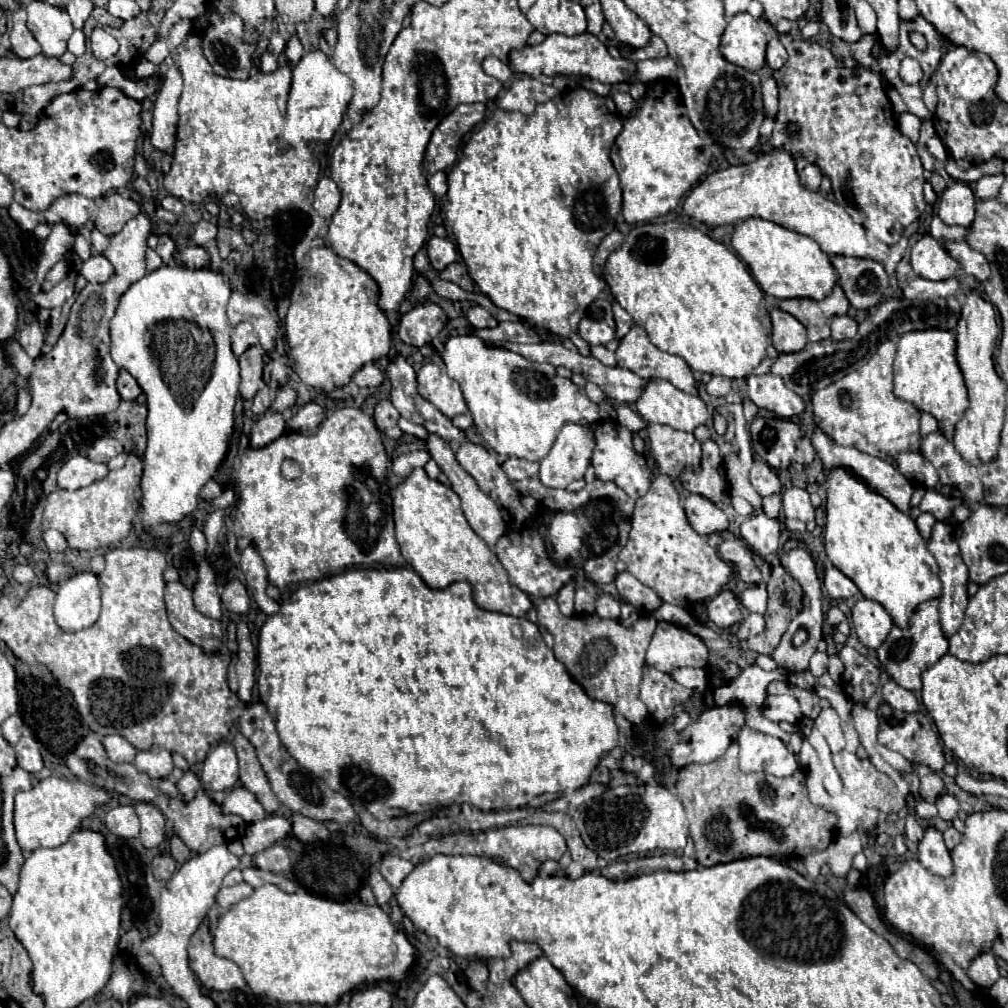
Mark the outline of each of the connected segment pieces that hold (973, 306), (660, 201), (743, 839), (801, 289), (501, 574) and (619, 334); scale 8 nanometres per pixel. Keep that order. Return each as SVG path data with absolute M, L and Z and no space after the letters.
M977 291L967 293L961 305L961 317L957 321L953 335L955 335L957 365L963 375L965 387L969 391L969 401L971 401L961 421L955 425L953 445L969 465L981 465L981 463L993 461L997 455L1007 401L1005 401L1005 385L995 375L993 361L991 361L995 339L999 335L999 327L995 321L995 309L987 301L983 301Z
M649 87L639 111L629 117L623 131L611 147L611 163L619 175L622 191L622 215L628 224L650 222L651 219L666 215L680 207L683 197L693 185L706 175L709 164L701 161L705 141L693 129L687 109L681 101L677 87Z
M729 743L725 755L713 763L699 765L691 763L679 771L679 779L675 783L675 795L681 799L689 819L689 835L695 843L695 859L701 867L711 867L717 863L727 863L741 857L765 855L765 857L805 857L813 851L823 851L835 837L837 837L837 817L817 807L807 797L805 775L801 771L789 777L773 777L765 773L743 773L737 765L739 747L737 743Z
M745 219L737 223L731 245L747 263L761 289L771 297L823 299L837 285L837 273L829 263L829 257L819 249L819 245L813 239L799 235L797 231L785 229L777 223L765 219Z
M415 467L403 479L403 483L395 487L393 523L395 539L403 559L411 563L417 575L421 575L423 583L431 589L447 587L455 581L469 581L473 585L473 599L481 609L501 611L517 617L523 617L531 609L527 595L515 595L515 589L495 553L469 527L459 507L459 497L451 491L451 487L429 479L421 467Z
M613 303L613 313L615 313L615 337L623 339L633 327L633 319L617 303Z

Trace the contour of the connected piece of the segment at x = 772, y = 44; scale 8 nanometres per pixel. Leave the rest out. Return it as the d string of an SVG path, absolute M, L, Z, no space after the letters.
M771 37L771 39L767 41L765 61L767 61L767 65L769 65L771 69L781 69L781 67L785 65L785 61L787 61L787 53L785 53L785 49L783 49L783 45L779 43L777 37Z

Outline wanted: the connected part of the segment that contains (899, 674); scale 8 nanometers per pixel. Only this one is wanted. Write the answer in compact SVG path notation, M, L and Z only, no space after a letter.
M933 597L917 605L907 627L893 625L885 643L877 649L877 659L885 667L889 679L893 679L899 687L905 687L907 691L919 691L921 673L925 671L925 667L935 665L945 653L949 653L949 645L947 645L947 637L941 631L941 623L937 615L937 597Z

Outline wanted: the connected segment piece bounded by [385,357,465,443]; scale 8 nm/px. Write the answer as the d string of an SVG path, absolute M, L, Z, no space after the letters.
M395 357L393 361L389 361L385 373L391 381L391 403L393 407L397 407L401 417L405 417L415 425L425 427L427 433L439 435L447 443L465 441L465 435L461 429L457 429L429 401L419 397L415 369L409 363L405 363L405 357Z

